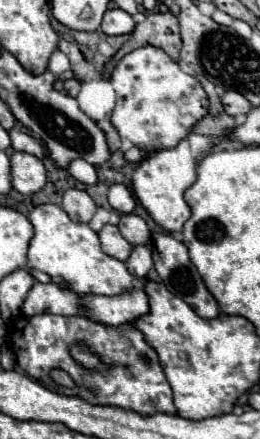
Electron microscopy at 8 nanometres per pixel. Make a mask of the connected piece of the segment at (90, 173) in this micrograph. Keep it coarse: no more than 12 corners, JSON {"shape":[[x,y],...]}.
{"shape":[[83,159],[69,165],[69,173],[83,185],[97,185],[97,167]]}

